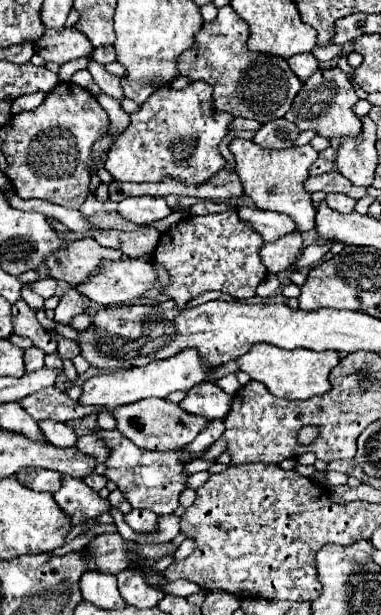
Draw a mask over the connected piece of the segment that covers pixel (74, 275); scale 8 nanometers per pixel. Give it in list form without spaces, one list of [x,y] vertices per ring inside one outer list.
[[[81,238],[71,242],[67,248],[47,256],[47,272],[55,280],[65,280],[73,286],[85,284],[95,272],[99,272],[99,264],[103,260],[121,260],[123,252],[115,248],[105,248],[97,244],[93,238]]]

